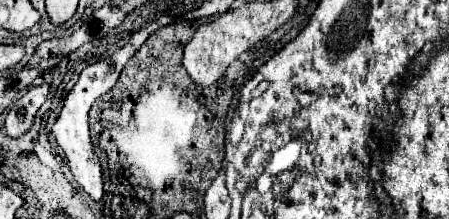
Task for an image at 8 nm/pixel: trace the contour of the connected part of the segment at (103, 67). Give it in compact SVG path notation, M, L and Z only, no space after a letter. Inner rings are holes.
M154 21L152 25L148 25L148 27L140 29L140 31L136 31L136 33L130 37L130 41L128 41L122 49L118 49L112 57L108 57L108 59L104 59L104 61L98 61L98 63L94 63L94 65L88 65L88 67L80 73L78 83L74 85L74 89L66 95L62 113L60 113L60 117L56 119L56 123L52 125L52 135L54 135L56 143L64 149L64 153L66 153L66 163L68 163L68 167L70 167L70 171L72 171L76 183L78 183L94 201L100 201L100 199L102 199L102 173L100 173L100 161L98 161L98 157L96 157L96 153L94 153L94 147L92 147L92 141L90 141L88 111L90 111L90 107L92 107L92 103L94 103L96 99L100 99L104 93L108 93L108 91L116 85L118 75L120 75L122 67L126 65L126 61L136 55L136 51L146 43L146 39L148 39L158 27L160 27L158 21Z

